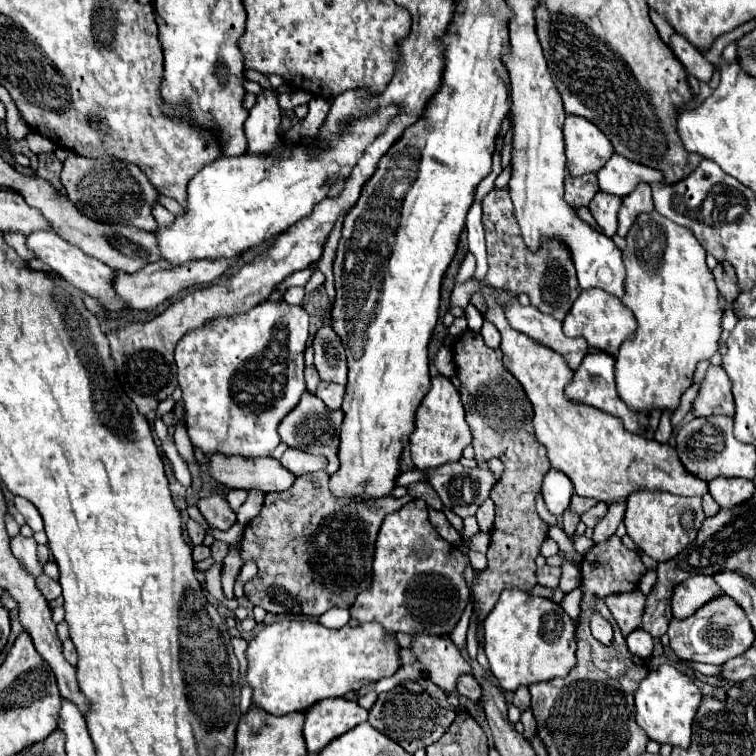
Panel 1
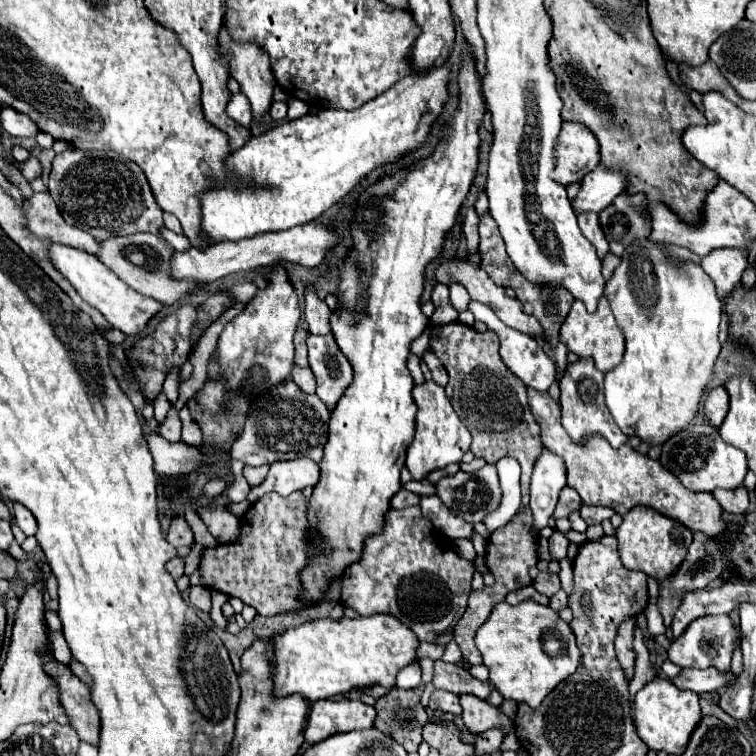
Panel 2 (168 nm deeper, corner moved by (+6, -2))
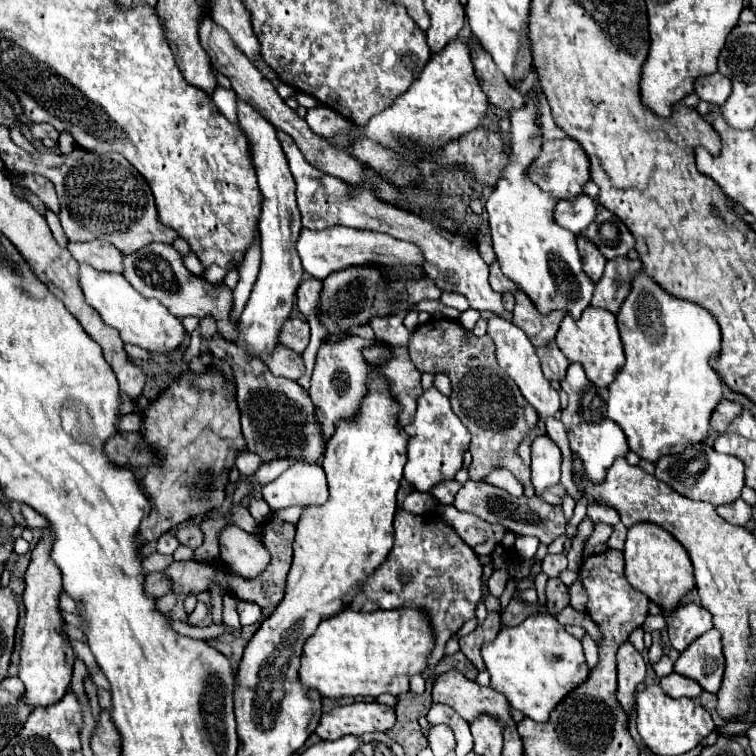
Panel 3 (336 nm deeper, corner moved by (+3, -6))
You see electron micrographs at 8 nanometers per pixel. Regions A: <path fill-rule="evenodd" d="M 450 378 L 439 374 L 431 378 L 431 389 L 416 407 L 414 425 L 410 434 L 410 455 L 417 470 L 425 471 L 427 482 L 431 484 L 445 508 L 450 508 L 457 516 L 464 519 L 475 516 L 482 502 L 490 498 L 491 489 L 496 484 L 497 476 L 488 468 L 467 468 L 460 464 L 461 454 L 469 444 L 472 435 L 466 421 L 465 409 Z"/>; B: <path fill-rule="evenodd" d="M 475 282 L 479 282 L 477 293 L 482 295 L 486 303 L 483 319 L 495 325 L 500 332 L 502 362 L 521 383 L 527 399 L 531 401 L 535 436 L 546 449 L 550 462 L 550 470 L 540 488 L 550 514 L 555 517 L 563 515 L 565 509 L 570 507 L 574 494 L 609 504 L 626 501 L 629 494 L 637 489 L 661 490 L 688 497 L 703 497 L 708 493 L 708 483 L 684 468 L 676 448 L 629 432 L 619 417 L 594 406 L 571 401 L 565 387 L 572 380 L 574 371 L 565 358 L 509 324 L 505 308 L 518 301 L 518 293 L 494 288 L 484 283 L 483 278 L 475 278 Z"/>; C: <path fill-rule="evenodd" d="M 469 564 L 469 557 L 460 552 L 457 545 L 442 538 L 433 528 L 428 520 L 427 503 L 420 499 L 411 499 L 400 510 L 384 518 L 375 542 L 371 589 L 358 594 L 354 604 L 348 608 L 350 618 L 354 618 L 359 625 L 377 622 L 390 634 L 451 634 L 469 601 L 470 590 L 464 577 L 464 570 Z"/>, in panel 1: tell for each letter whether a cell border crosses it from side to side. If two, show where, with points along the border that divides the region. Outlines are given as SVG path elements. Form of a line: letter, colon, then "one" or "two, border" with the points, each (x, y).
A: two, border (458, 461), (446, 461), (437, 467), (423, 470)
B: two, border (550, 469), (561, 471), (572, 483), (574, 493)
C: one

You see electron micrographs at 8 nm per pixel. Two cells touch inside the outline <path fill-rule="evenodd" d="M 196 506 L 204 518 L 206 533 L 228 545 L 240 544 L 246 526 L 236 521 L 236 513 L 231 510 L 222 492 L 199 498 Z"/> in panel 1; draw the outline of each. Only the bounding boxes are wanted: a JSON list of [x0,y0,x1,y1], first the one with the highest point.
[[196,492,236,531],[204,521,246,545]]

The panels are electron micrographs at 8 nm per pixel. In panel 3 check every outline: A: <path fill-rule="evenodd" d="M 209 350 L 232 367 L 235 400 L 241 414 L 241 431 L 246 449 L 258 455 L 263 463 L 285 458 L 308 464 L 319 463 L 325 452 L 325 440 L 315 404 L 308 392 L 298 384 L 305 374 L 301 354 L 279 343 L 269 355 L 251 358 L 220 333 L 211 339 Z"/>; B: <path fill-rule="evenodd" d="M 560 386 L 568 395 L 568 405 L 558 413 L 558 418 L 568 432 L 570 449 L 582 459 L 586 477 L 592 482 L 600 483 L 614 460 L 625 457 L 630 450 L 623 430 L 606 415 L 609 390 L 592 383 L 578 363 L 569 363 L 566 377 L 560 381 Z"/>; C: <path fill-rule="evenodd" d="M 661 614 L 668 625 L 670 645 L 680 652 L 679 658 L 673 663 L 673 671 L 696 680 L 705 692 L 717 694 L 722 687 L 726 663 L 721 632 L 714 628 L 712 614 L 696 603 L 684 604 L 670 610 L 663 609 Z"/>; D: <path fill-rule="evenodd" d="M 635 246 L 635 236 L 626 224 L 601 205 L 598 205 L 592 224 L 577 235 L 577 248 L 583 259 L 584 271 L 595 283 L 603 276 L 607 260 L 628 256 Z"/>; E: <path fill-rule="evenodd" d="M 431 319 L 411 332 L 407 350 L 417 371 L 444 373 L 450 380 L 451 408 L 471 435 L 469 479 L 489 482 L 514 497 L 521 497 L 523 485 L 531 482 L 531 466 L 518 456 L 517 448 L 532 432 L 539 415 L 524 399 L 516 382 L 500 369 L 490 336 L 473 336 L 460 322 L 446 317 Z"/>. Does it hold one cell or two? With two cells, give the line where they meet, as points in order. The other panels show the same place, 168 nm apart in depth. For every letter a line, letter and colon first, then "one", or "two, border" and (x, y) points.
A: two, border (261, 357), (261, 360), (273, 375), (297, 381)
B: one
C: two, border (713, 627), (694, 639), (681, 653)
D: two, border (580, 233), (585, 235), (607, 259)
E: two, border (485, 480), (484, 478), (494, 468), (502, 466), (523, 484)

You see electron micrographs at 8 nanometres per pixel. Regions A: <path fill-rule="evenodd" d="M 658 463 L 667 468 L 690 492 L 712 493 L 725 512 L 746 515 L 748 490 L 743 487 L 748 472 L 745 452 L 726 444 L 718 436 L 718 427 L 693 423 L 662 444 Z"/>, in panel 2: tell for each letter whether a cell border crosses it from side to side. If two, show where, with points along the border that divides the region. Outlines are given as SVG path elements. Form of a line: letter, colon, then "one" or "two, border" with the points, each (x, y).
A: two, border (741, 486), (733, 489), (718, 487), (711, 492)

